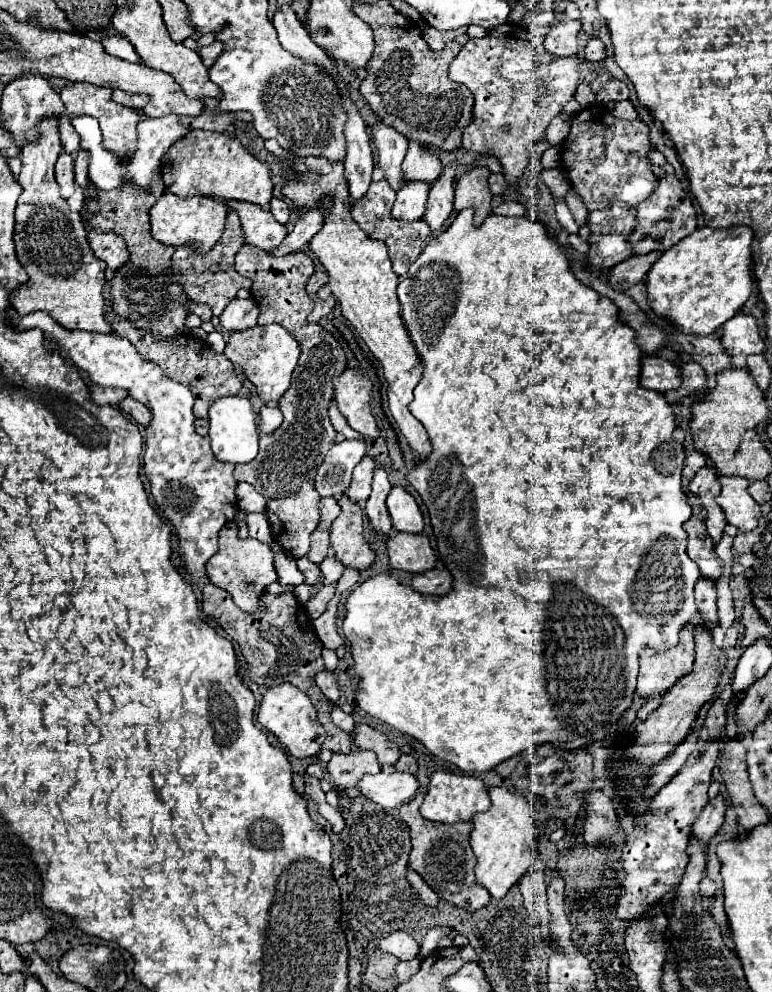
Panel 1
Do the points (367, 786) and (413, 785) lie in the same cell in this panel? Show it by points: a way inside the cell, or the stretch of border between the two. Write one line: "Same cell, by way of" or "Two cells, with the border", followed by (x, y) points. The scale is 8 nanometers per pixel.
Same cell, by way of (390, 785)

